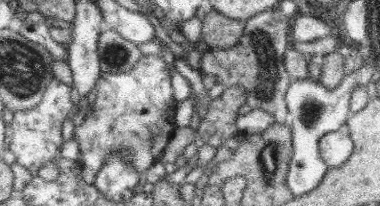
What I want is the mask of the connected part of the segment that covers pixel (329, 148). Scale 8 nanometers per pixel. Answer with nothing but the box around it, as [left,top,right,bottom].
[318,123,353,169]

